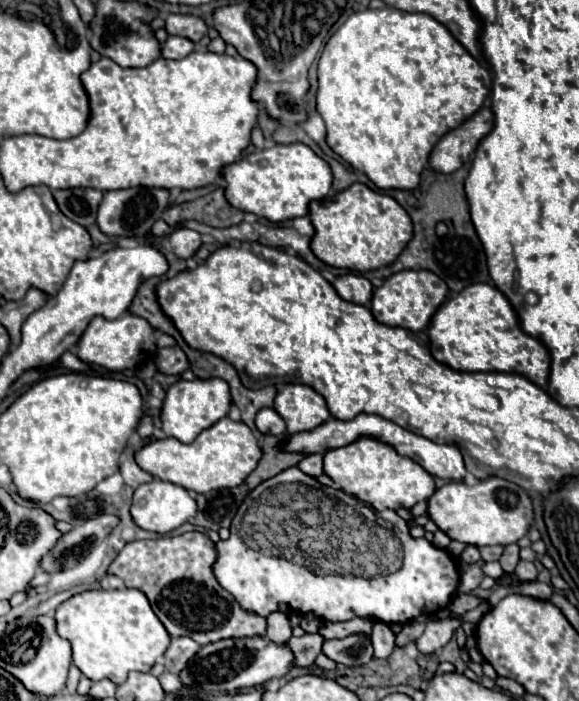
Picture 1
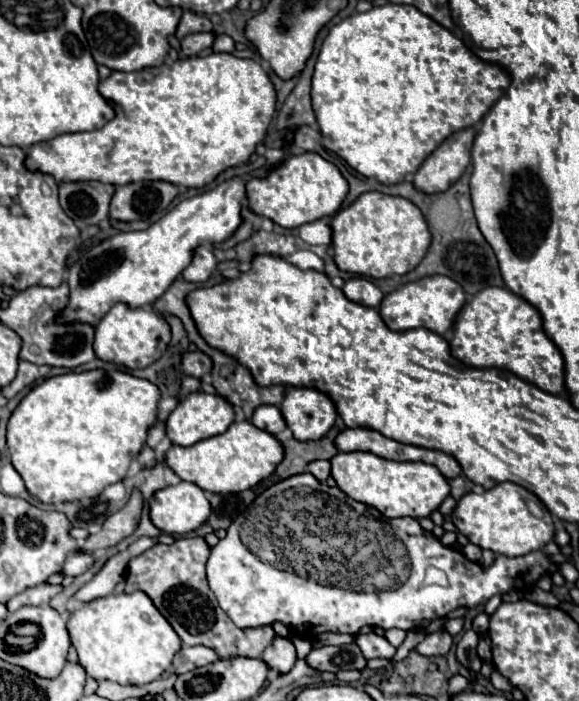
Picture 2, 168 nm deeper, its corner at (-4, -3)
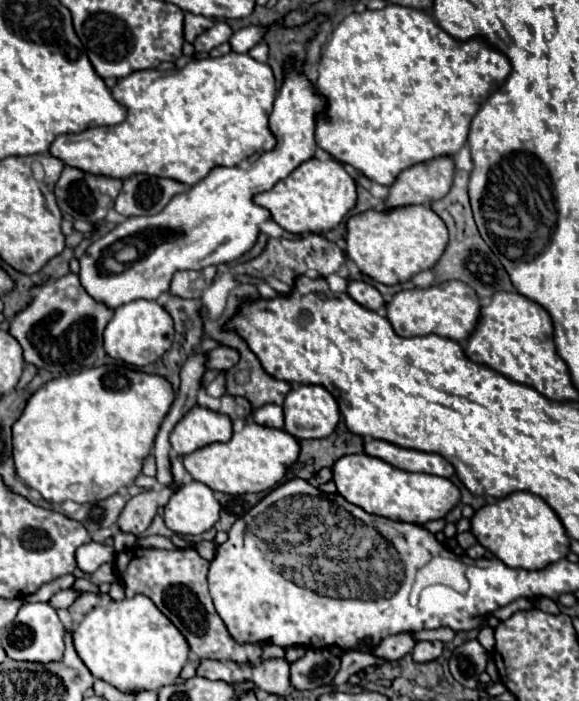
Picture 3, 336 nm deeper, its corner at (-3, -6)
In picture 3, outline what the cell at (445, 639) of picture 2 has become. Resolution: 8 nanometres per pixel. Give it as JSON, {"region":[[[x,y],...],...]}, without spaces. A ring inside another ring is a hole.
{"region":[[[417,642],[411,654],[415,662],[431,662],[439,658],[441,652],[443,652],[443,642]]]}

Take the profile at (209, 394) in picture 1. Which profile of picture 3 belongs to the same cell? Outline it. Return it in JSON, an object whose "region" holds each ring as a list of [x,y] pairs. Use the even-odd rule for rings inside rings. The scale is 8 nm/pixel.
{"region":[[[197,406],[187,412],[173,428],[169,440],[177,456],[185,456],[213,442],[227,442],[231,438],[231,418],[227,414]]]}

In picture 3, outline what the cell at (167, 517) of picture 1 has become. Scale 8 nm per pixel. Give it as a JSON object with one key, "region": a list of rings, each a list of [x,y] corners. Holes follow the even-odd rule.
{"region":[[[201,482],[183,484],[163,508],[165,526],[175,534],[201,534],[219,520],[219,502]]]}

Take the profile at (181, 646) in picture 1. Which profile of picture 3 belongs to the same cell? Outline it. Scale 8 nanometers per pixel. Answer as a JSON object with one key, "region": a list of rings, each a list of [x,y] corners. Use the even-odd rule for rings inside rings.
{"region":[[[201,660],[197,666],[197,674],[209,680],[231,682],[231,666],[219,660]]]}

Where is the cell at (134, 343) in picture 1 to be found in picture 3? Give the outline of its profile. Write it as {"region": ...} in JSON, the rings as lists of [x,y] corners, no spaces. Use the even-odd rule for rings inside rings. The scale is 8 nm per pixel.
{"region":[[[133,300],[129,304],[119,306],[103,332],[103,348],[107,356],[135,368],[143,368],[147,364],[157,362],[171,348],[171,342],[173,342],[171,316],[157,302],[149,300]]]}

